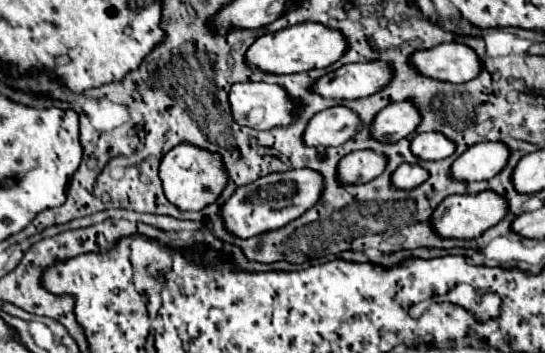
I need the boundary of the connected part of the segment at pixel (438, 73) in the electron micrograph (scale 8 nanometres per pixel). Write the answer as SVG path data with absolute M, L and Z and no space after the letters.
M458 42L416 52L412 60L420 74L444 82L468 82L484 68L478 54L470 46Z

